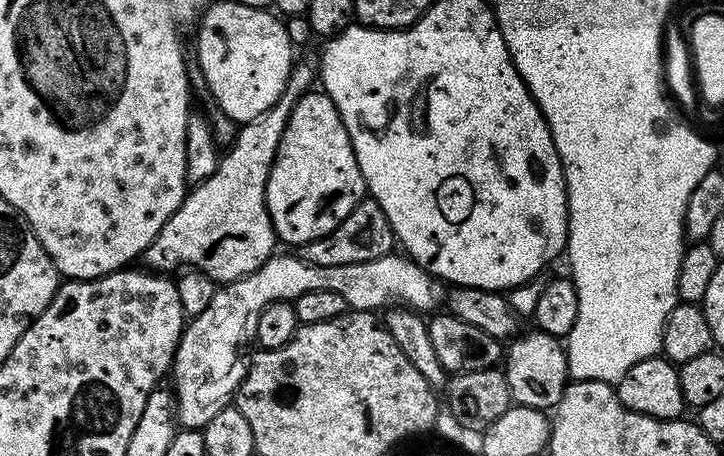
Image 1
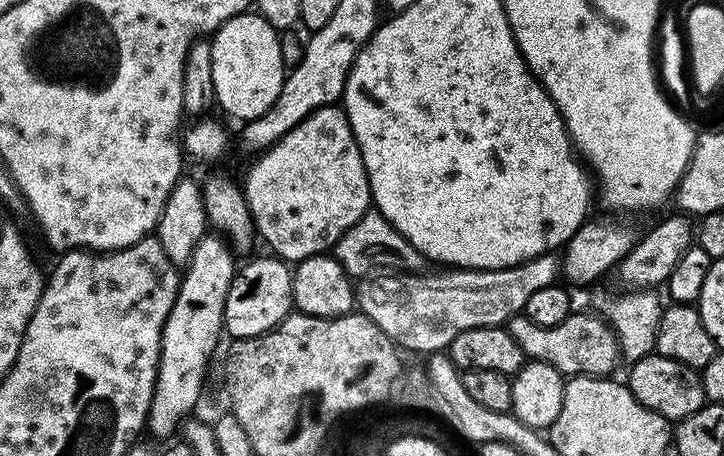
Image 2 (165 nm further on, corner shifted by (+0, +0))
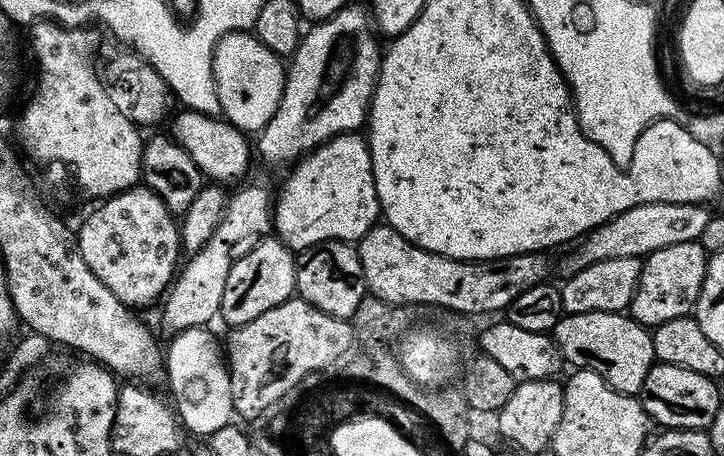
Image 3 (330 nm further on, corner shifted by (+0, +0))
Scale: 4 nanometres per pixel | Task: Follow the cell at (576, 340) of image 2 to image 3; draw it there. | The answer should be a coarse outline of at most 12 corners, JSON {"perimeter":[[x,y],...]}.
{"perimeter":[[624,312],[565,314],[550,335],[565,365],[639,397],[657,363]]}

